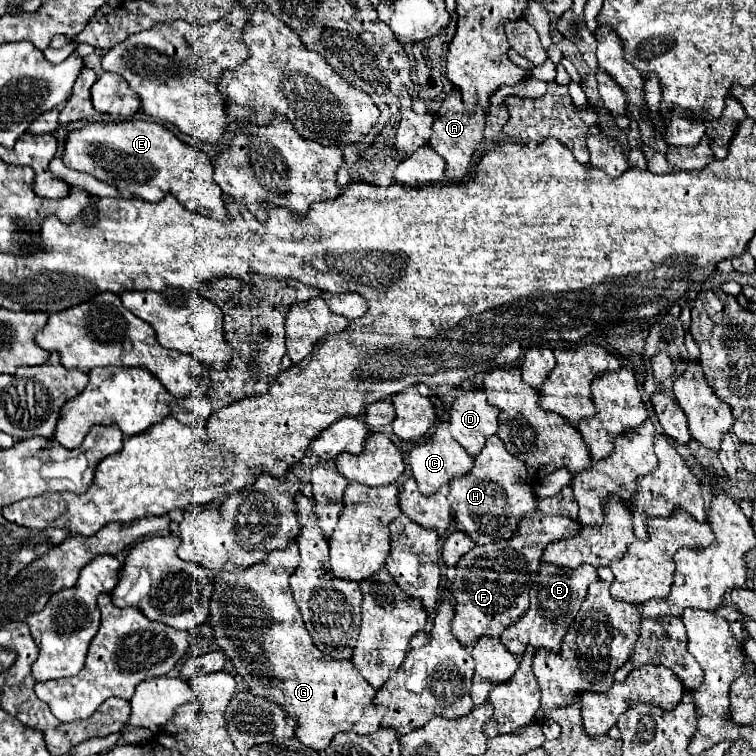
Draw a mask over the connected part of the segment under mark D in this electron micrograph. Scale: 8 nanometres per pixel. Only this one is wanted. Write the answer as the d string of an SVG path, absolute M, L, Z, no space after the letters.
M482 388L464 390L450 408L450 432L452 438L476 456L484 448L486 436L498 430L500 408L488 404Z

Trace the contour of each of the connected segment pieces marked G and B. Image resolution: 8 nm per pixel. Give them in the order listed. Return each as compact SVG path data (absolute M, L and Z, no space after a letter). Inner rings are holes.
M290 540L284 550L274 550L266 554L266 560L254 566L236 572L218 570L212 580L214 592L210 600L210 626L214 630L216 644L232 660L234 668L244 676L250 692L264 696L276 704L282 704L288 714L298 718L296 738L308 748L324 750L328 748L332 736L338 732L376 732L380 728L382 712L372 706L376 690L364 678L360 678L360 674L356 674L356 668L350 660L336 660L314 646L290 588L290 576L294 574L298 562L298 542Z
M542 564L540 570L534 574L532 588L530 588L530 608L526 614L508 626L504 634L500 636L502 644L512 654L522 654L524 646L532 644L534 648L548 648L548 650L560 650L560 642L566 634L566 630L572 626L572 608L578 608L580 598L586 594L588 586L598 580L594 566L578 566L578 568L562 568L554 564Z

